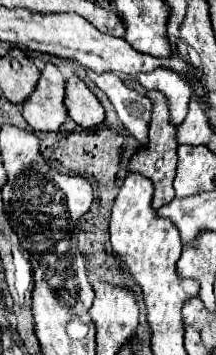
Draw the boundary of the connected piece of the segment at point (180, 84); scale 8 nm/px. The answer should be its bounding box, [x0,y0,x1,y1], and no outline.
[137,69,193,127]

